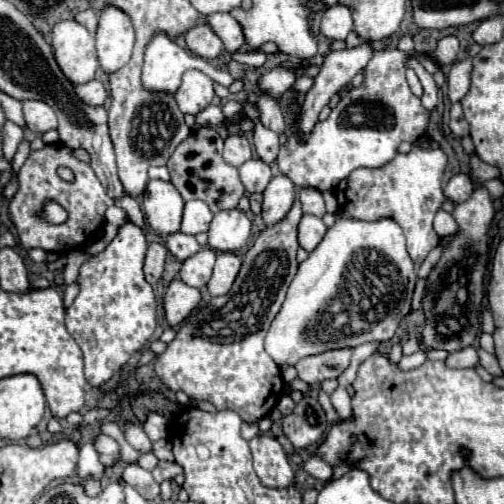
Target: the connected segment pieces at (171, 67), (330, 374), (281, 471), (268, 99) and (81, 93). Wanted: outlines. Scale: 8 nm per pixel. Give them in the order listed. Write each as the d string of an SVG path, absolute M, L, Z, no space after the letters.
M157 33L153 37L153 41L147 45L145 49L145 65L143 65L143 85L145 89L153 89L153 91L165 91L165 93L175 93L181 85L181 77L187 69L199 69L203 73L207 73L209 77L213 77L215 83L221 83L225 87L229 87L233 83L233 75L229 75L227 71L223 69L217 69L213 67L207 59L199 57L199 55L193 55L185 49L181 49L171 37L167 37L165 33Z
M335 349L335 351L303 357L295 365L295 369L301 381L309 385L317 385L323 379L335 379L341 371L345 371L349 365L349 359L351 359L351 349Z
M257 435L249 441L253 453L253 467L265 487L289 487L293 483L291 461L273 435Z
M261 93L259 101L257 101L257 109L259 109L259 121L267 129L273 129L275 133L283 133L285 131L285 119L281 115L281 109L279 109L277 101L271 95Z
M89 81L89 83L77 85L75 89L77 89L77 97L81 97L81 101L85 101L87 105L103 105L109 97L109 93L99 81Z

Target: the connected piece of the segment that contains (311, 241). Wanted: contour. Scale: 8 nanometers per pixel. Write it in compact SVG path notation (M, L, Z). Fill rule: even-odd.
M303 215L301 223L299 223L299 245L305 251L311 253L321 243L325 231L327 231L327 227L325 227L325 223L319 217Z

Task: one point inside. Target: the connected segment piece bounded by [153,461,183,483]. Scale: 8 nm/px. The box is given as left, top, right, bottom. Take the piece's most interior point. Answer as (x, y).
(168, 470)

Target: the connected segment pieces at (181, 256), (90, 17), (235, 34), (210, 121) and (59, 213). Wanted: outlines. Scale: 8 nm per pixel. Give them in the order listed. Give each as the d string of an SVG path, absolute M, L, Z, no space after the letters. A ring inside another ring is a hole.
M181 231L167 235L165 245L179 261L185 261L187 257L191 257L193 253L197 253L201 249L201 245L197 243L197 239L193 235L187 235L187 233L181 233Z
M87 9L87 11L79 13L75 19L77 19L79 23L83 23L91 33L95 33L95 29L97 29L97 13L95 13L95 11Z
M213 13L207 17L207 23L221 37L227 51L235 53L245 43L243 27L231 13Z
M209 105L205 107L201 113L197 113L197 125L203 125L203 127L215 127L223 121L223 113L221 113L221 107L219 105Z
M49 199L49 201L43 203L39 215L41 215L47 223L53 223L53 225L61 225L61 223L65 223L67 217L69 217L67 211L65 211L57 201L53 201L53 199Z

